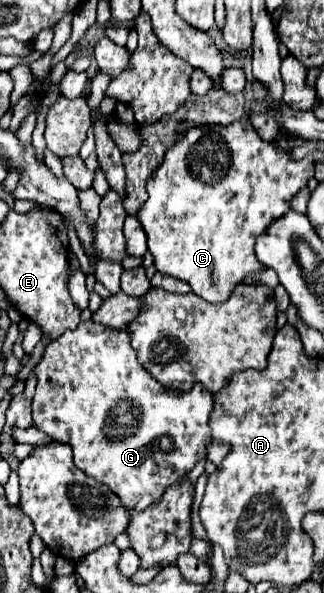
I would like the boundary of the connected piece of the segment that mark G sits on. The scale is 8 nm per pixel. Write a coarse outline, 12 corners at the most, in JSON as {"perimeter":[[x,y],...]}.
{"perimeter":[[126,329],[46,347],[34,427],[126,509],[212,441],[212,393],[164,389]]}

